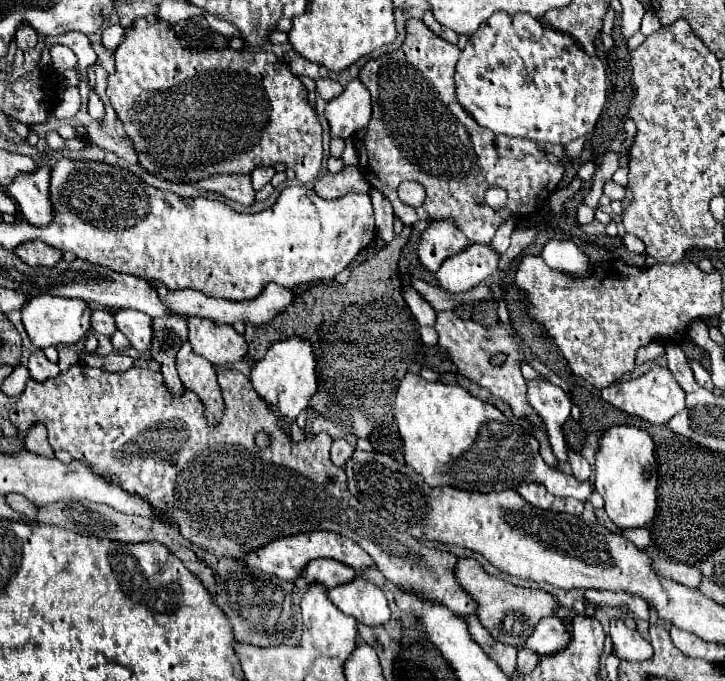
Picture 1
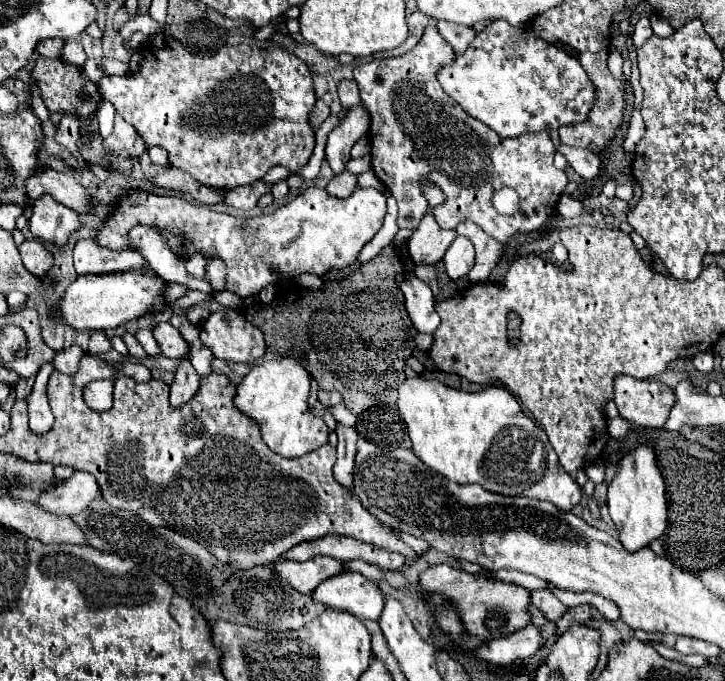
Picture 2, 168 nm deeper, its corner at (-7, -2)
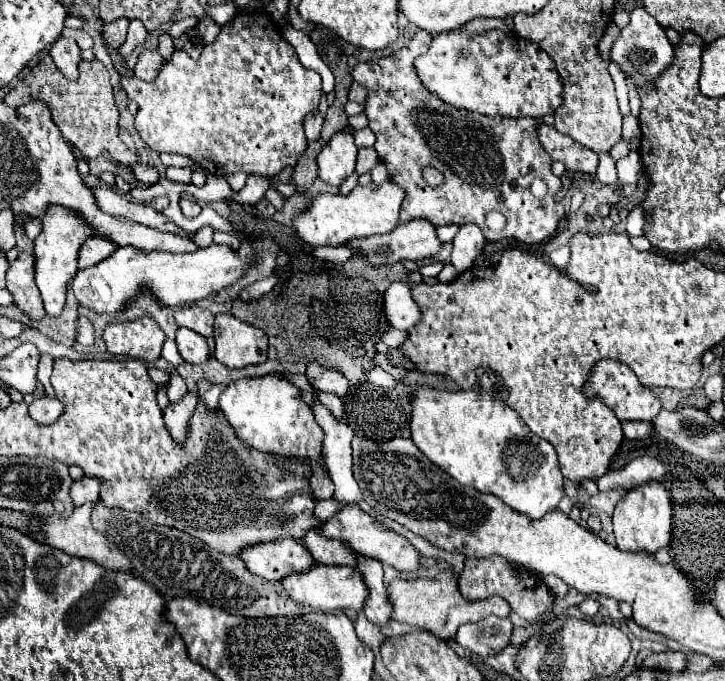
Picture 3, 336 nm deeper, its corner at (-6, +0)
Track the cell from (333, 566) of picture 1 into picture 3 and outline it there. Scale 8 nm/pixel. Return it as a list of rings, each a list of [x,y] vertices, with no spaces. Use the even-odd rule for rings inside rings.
[[[292,538],[256,542],[242,548],[238,558],[252,574],[272,582],[280,582],[280,576],[288,572],[306,572],[314,564],[308,550]]]

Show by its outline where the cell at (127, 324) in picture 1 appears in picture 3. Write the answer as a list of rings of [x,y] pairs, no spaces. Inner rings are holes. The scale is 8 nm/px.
[[[180,328],[176,332],[176,342],[178,342],[178,350],[180,350],[182,358],[188,364],[202,364],[210,358],[210,346],[208,346],[206,338],[200,336],[198,332]]]

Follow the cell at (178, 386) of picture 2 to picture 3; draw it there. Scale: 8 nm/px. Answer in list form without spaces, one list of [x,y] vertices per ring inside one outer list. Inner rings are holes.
[[[186,394],[178,404],[170,404],[164,410],[166,428],[176,444],[184,444],[184,440],[188,436],[188,424],[196,410],[196,402],[198,402],[198,398],[194,394]]]

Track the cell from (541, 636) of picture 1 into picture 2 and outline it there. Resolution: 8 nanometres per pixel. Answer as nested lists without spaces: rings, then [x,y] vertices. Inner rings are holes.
[[[525,626],[525,630],[519,630],[517,634],[511,634],[509,638],[497,638],[485,642],[485,646],[479,648],[477,656],[493,662],[493,664],[511,664],[515,660],[525,660],[543,646],[543,630],[537,626]]]

